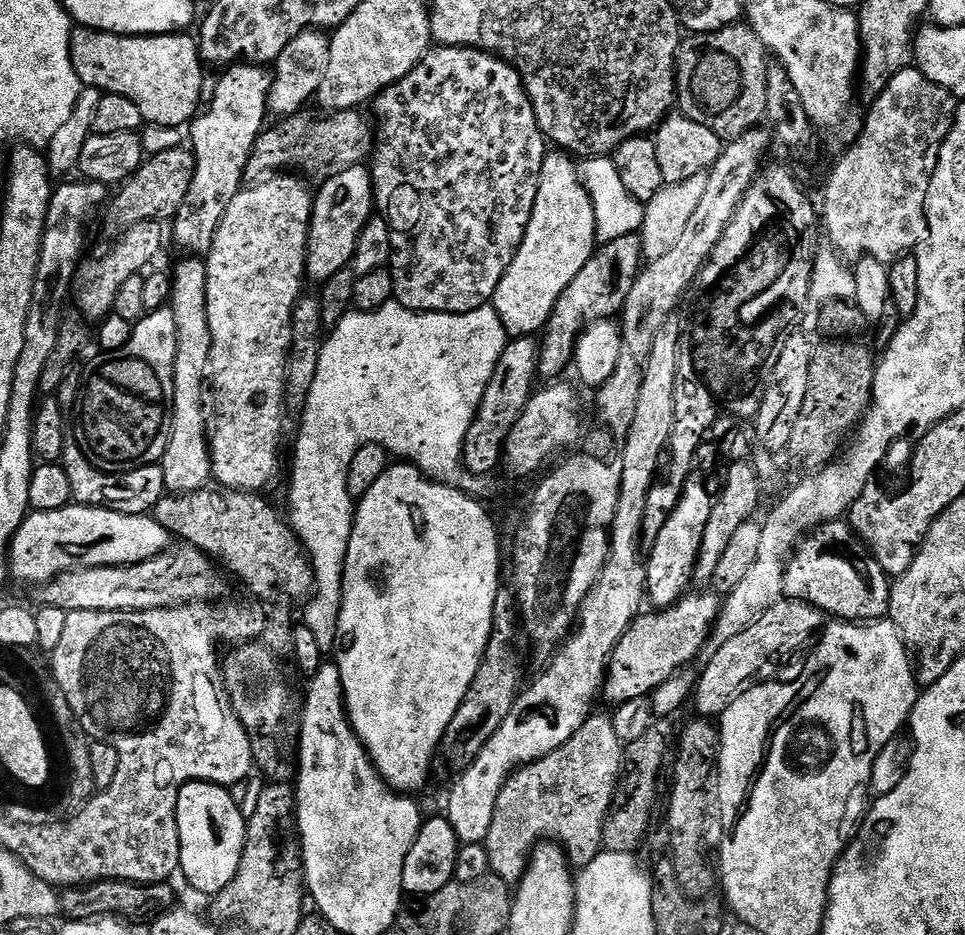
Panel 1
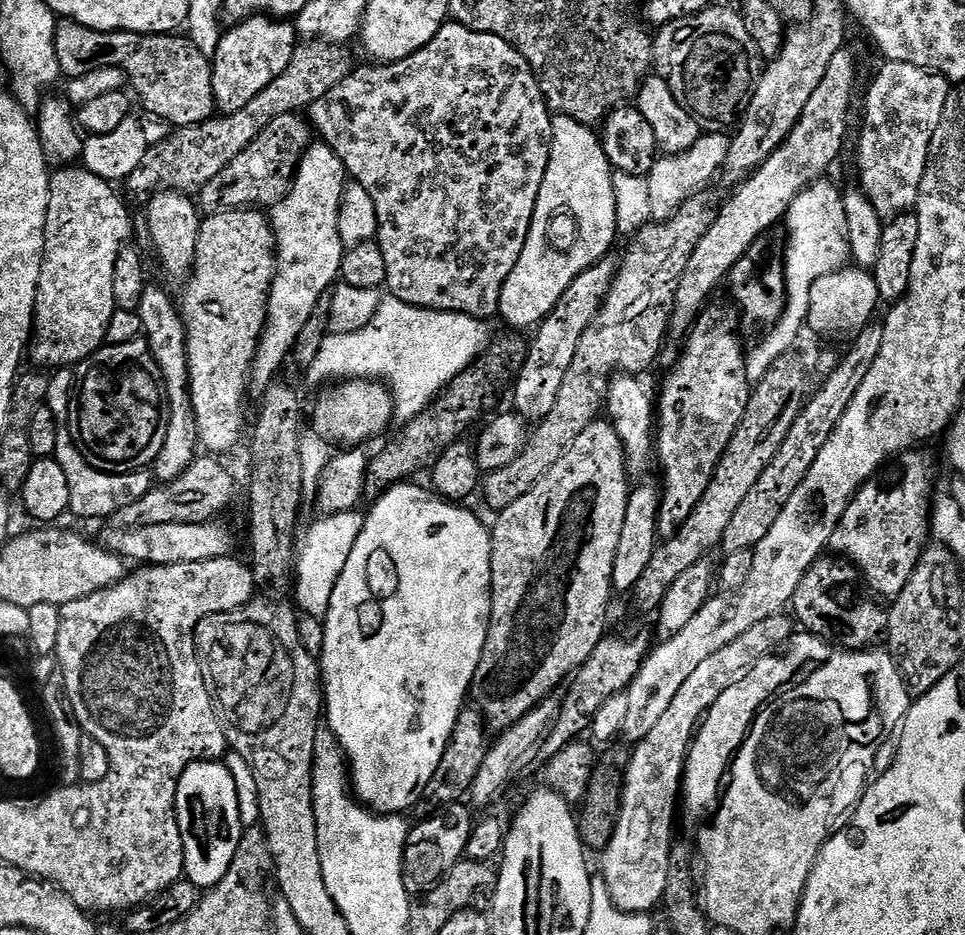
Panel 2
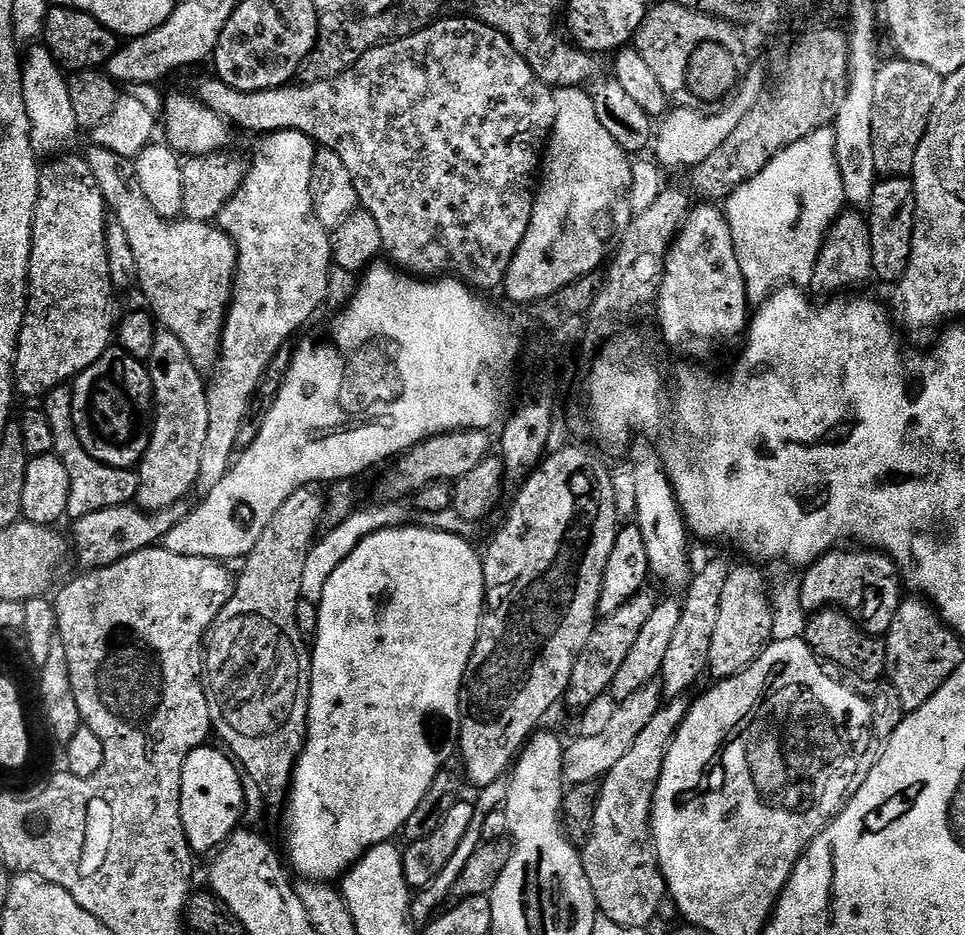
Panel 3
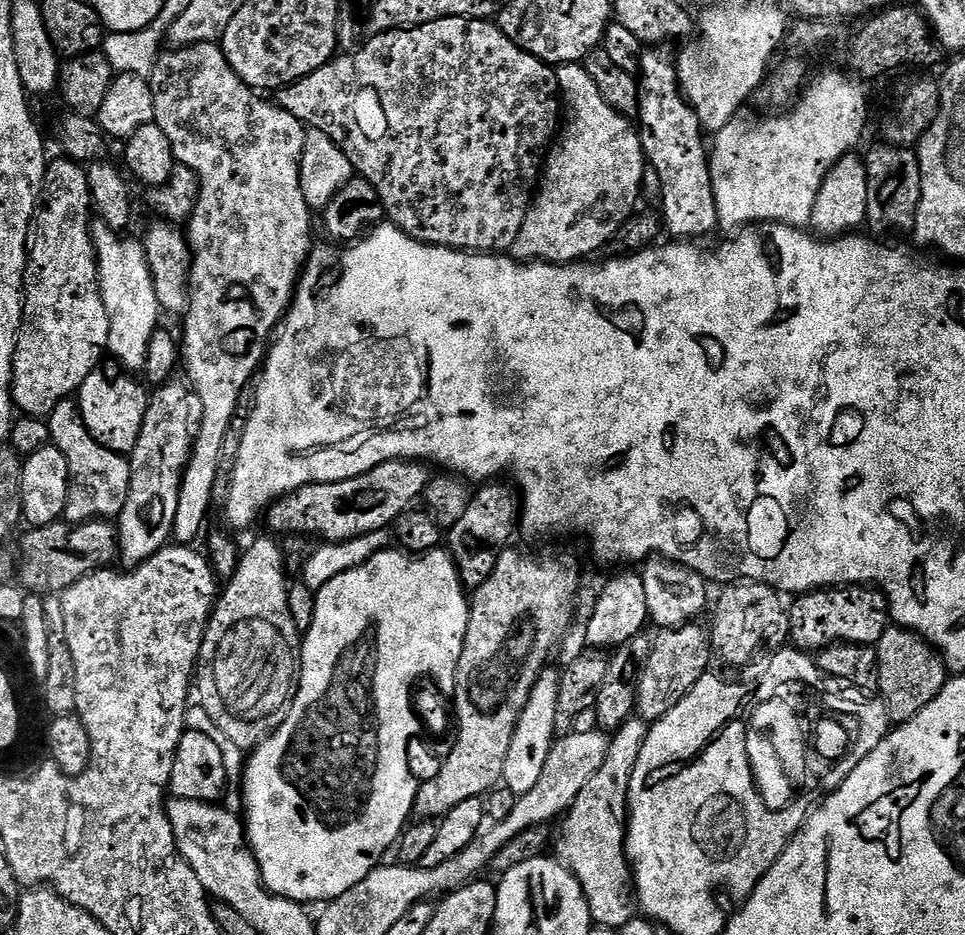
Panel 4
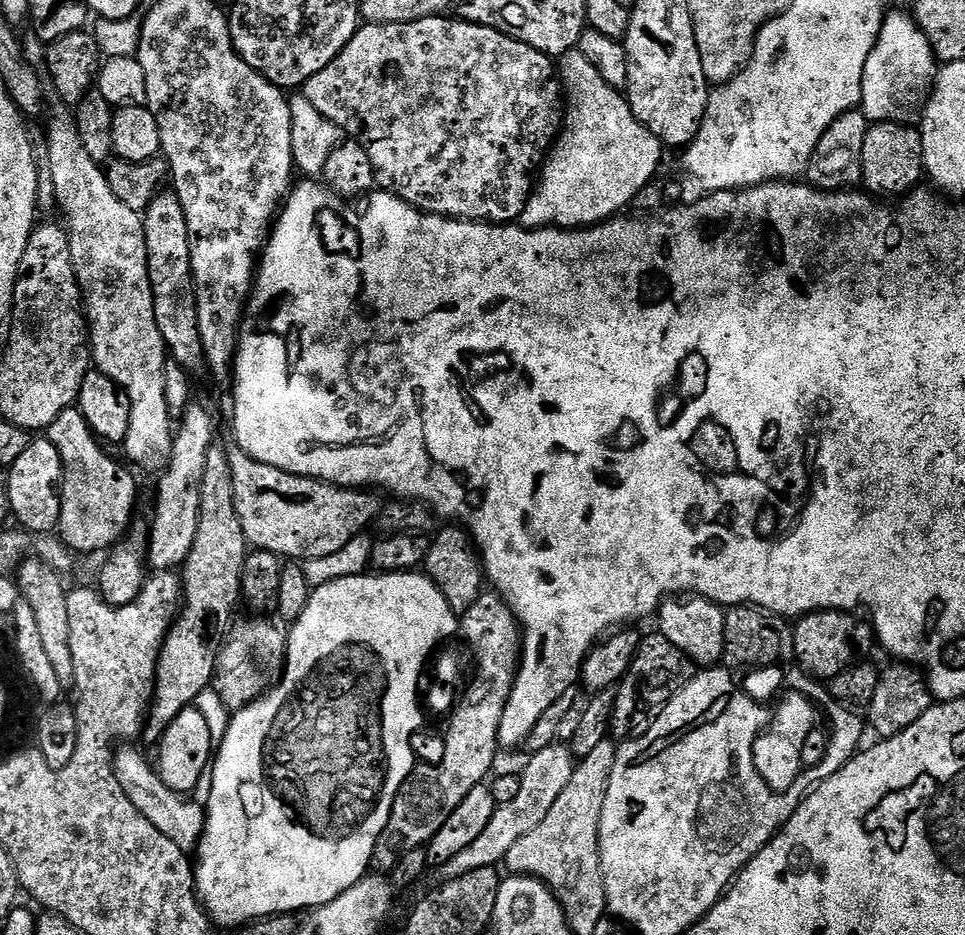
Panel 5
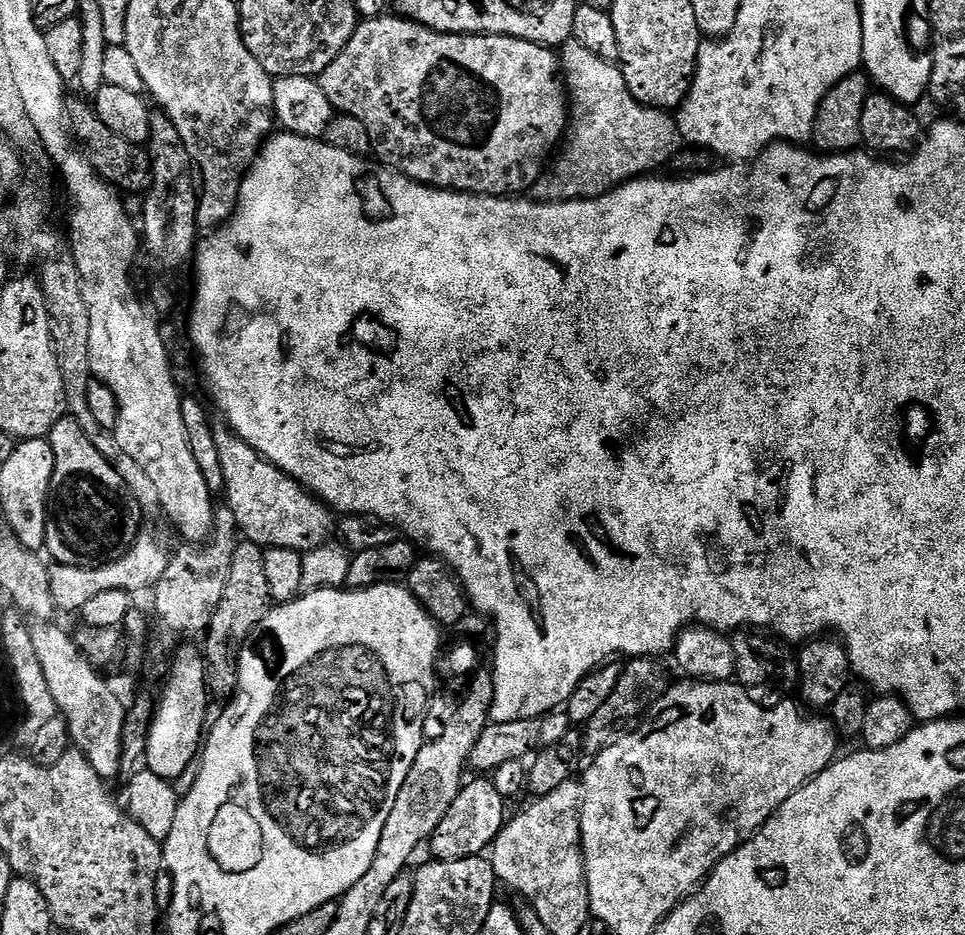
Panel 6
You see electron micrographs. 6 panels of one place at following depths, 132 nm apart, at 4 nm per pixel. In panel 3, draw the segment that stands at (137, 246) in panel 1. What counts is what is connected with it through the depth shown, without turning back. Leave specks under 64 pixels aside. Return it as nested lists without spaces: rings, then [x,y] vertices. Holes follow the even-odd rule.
[[[64,154],[45,163],[40,170],[40,200],[32,223],[32,253],[28,267],[28,310],[20,341],[16,344],[14,388],[24,396],[43,398],[60,384],[75,381],[110,347],[114,340],[110,266],[106,254],[106,230],[110,213],[104,195],[94,182],[87,159],[83,155]]]

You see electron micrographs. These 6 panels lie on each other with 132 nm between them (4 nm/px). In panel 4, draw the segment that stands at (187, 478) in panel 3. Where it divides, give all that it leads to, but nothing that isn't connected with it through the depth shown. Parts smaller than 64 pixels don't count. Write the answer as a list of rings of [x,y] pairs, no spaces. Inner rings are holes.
[[[170,379],[149,395],[146,418],[142,418],[142,434],[138,434],[138,442],[128,460],[130,490],[126,494],[126,506],[122,506],[116,524],[120,539],[118,560],[125,569],[137,568],[142,561],[169,547],[176,527],[180,479],[201,422],[202,402],[192,385],[183,379]]]

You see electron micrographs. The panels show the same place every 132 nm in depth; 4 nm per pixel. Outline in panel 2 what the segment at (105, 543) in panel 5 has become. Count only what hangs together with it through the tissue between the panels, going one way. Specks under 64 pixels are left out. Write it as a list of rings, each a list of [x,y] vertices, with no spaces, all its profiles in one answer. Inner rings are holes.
[[[71,367],[58,368],[51,373],[48,381],[48,399],[46,406],[54,414],[58,426],[58,442],[56,443],[55,460],[58,466],[62,466],[66,474],[66,483],[70,486],[70,512],[80,520],[104,520],[107,521],[118,510],[138,502],[142,494],[146,494],[154,487],[154,476],[151,471],[141,470],[139,472],[103,472],[90,462],[78,450],[74,438],[70,434],[70,406],[72,405],[72,394],[76,386],[76,373]]]

